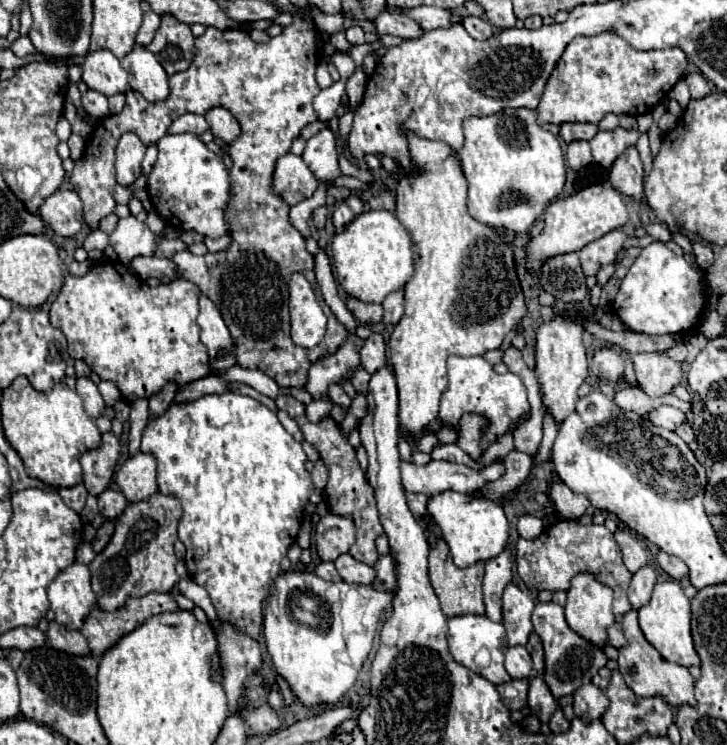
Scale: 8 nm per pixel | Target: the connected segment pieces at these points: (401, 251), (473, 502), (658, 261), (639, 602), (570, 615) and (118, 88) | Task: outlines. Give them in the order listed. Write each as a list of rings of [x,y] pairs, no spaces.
[[[380,209],[380,211],[364,211],[340,235],[336,235],[332,241],[332,257],[334,257],[334,267],[336,267],[336,279],[342,279],[340,285],[350,297],[362,299],[366,303],[382,303],[386,295],[402,289],[410,281],[414,273],[416,247],[412,243],[410,233],[398,221],[398,217],[386,209]]]
[[[446,491],[428,501],[428,513],[442,531],[442,539],[448,543],[454,563],[460,569],[474,565],[476,561],[488,561],[504,551],[510,537],[510,525],[504,509],[492,499],[470,499],[468,495]]]
[[[654,241],[642,249],[634,265],[628,269],[612,309],[634,333],[678,335],[688,333],[698,325],[702,309],[706,309],[706,299],[708,287],[704,275],[694,269],[682,255],[676,255],[664,243]]]
[[[650,565],[642,567],[638,573],[632,575],[632,583],[628,589],[628,599],[632,603],[632,609],[640,609],[650,601],[654,583],[656,583],[656,571]]]
[[[580,573],[572,579],[566,603],[566,621],[572,631],[586,641],[604,647],[608,641],[606,629],[614,623],[612,589],[598,583],[592,575]]]
[[[106,49],[88,53],[82,63],[82,69],[84,69],[84,75],[82,75],[84,83],[90,89],[104,93],[106,97],[128,91],[130,87],[128,73],[120,65],[120,61]]]

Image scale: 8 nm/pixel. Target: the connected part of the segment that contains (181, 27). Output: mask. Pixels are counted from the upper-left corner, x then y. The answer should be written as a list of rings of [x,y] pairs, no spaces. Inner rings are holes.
[[[168,13],[162,15],[162,23],[156,29],[154,39],[148,45],[148,49],[152,49],[152,53],[156,53],[156,59],[166,69],[168,75],[186,71],[196,55],[190,25],[176,21],[176,17],[172,17]]]

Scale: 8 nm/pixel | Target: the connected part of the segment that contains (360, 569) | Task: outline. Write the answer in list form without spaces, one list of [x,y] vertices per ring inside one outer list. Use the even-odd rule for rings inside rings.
[[[344,553],[340,555],[336,561],[334,561],[340,577],[346,581],[346,583],[362,583],[362,585],[368,585],[372,583],[374,579],[374,569],[370,565],[364,565],[360,561],[356,561],[352,555]]]

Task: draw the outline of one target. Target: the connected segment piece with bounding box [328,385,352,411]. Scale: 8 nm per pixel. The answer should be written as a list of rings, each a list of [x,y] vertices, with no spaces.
[[[330,385],[330,399],[336,403],[336,405],[340,405],[340,407],[344,407],[346,411],[350,409],[350,405],[352,405],[352,399],[342,391],[342,387],[340,385]]]

